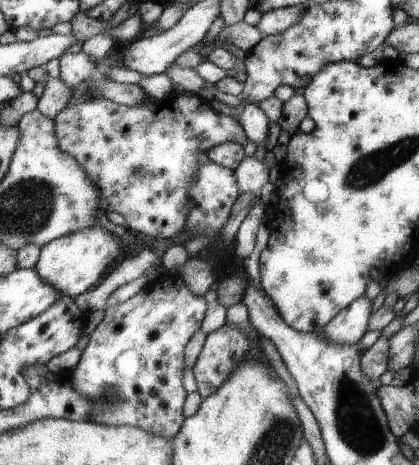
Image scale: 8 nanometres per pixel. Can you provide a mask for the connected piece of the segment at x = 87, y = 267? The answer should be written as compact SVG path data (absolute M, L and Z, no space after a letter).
M94 226L54 239L42 247L33 268L39 273L40 278L58 289L62 295L75 297L90 289L92 284L96 284L104 274L104 270L114 262L114 258L118 258L118 254L120 244L114 238L114 234L110 234L100 226Z

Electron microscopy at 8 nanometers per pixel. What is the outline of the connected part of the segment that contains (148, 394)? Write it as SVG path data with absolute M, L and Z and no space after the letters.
M162 274L156 280L146 283L140 292L122 304L107 306L106 314L91 333L78 364L69 372L73 387L91 402L89 420L105 425L130 425L173 439L184 422L184 346L200 328L206 308L206 299L193 293L188 288L186 278L180 274Z

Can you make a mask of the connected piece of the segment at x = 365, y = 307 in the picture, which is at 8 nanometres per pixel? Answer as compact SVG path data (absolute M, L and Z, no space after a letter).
M362 295L348 307L343 308L326 326L318 332L336 344L358 343L360 338L368 331L371 320L372 302Z

